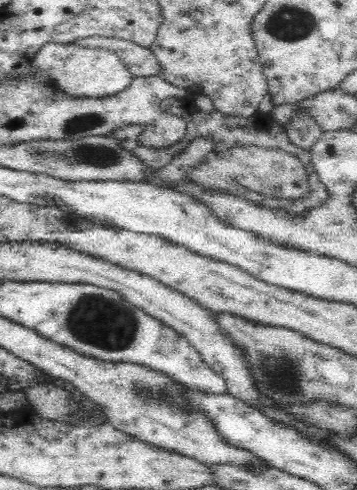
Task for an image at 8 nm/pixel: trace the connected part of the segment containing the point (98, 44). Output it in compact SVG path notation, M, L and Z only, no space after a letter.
M94 35L78 38L72 44L79 48L102 49L116 53L133 77L156 76L160 72L158 59L149 49L141 48L126 39Z

